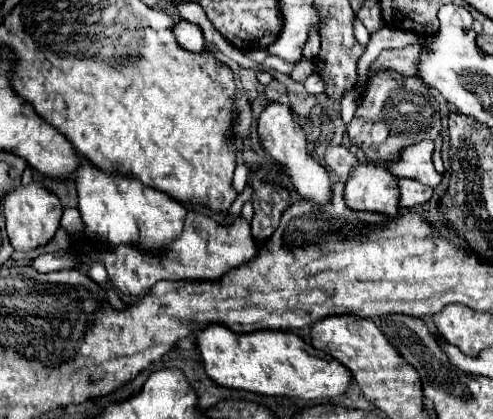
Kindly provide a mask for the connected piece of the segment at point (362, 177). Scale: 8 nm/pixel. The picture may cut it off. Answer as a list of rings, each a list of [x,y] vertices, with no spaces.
[[[359,163],[353,167],[345,183],[345,203],[351,211],[371,211],[381,215],[397,215],[399,187],[383,165]]]

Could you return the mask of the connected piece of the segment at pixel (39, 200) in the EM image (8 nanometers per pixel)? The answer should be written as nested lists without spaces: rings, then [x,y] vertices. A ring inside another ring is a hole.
[[[29,183],[27,187],[19,185],[15,191],[11,191],[11,195],[5,197],[3,207],[5,207],[5,225],[7,225],[9,241],[15,251],[23,251],[23,253],[29,253],[29,251],[35,251],[37,247],[47,245],[55,237],[55,231],[59,229],[59,221],[63,213],[59,199],[37,183]]]

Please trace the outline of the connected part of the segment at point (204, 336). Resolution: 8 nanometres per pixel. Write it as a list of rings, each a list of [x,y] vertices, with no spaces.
[[[211,325],[197,333],[197,345],[201,349],[203,367],[209,379],[227,389],[309,401],[337,399],[345,395],[353,383],[347,367],[289,331],[257,331],[251,335],[235,335],[227,327]]]

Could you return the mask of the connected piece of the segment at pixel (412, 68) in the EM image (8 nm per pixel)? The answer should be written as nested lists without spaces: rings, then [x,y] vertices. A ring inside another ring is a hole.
[[[415,45],[415,47],[405,47],[405,49],[389,49],[389,51],[383,51],[377,61],[371,65],[371,73],[373,75],[375,71],[383,71],[383,69],[389,69],[389,71],[399,71],[403,75],[413,75],[419,67],[419,59],[421,59],[421,47]]]

